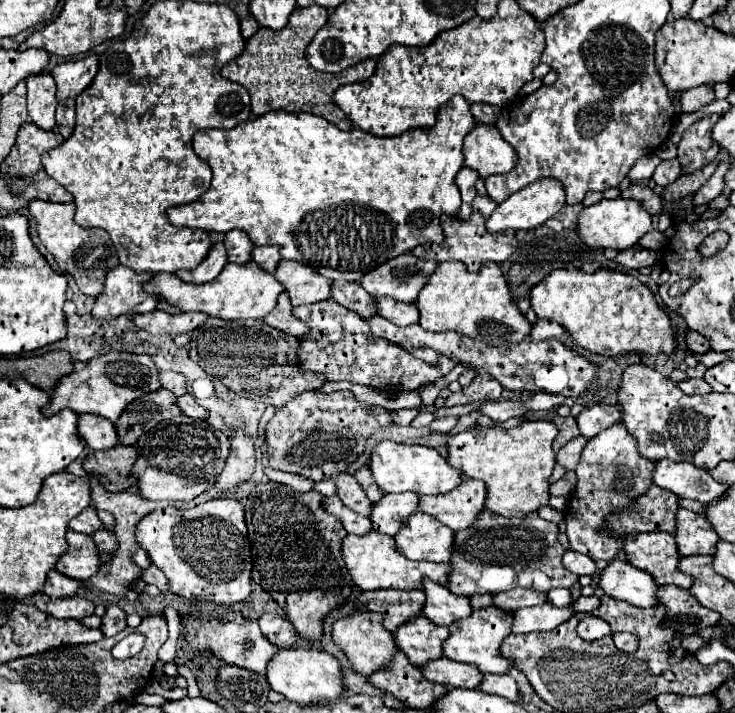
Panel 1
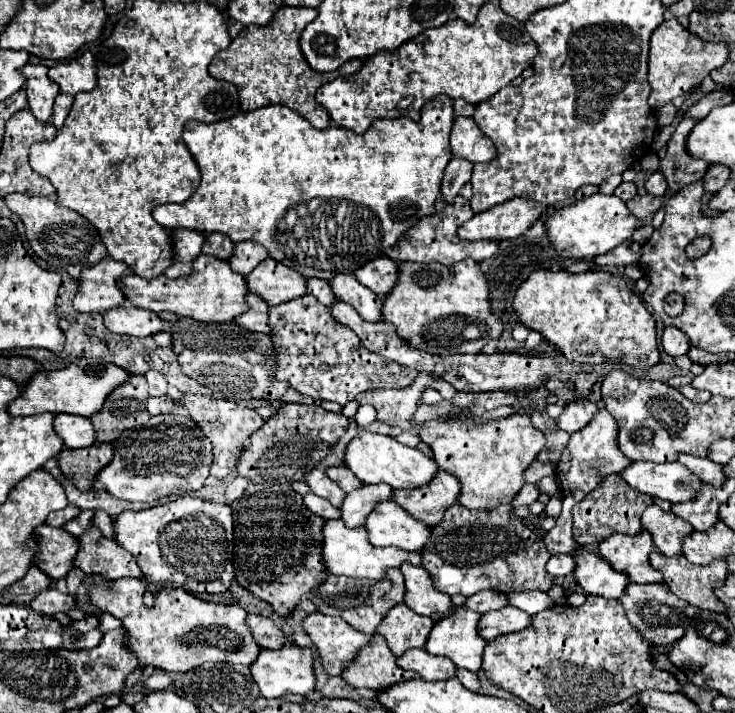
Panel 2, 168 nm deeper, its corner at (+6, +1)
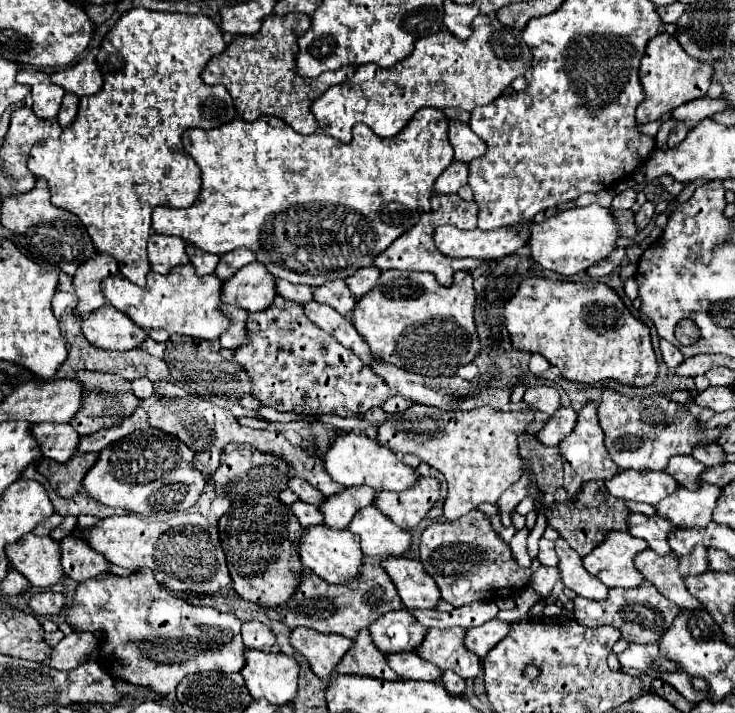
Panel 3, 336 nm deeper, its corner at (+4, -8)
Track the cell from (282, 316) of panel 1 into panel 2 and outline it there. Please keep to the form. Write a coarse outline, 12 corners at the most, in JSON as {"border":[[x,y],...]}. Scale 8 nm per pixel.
{"border":[[246,296],[250,310],[236,318],[248,330],[270,334],[268,304]]}

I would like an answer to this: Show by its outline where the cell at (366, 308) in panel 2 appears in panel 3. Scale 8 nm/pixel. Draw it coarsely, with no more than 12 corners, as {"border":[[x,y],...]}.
{"border":[[342,279],[314,289],[314,301],[350,319],[356,297]]}

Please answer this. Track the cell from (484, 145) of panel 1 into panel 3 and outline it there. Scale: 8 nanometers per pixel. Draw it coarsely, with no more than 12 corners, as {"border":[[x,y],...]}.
{"border":[[450,121],[456,161],[484,155],[484,141],[466,123]]}

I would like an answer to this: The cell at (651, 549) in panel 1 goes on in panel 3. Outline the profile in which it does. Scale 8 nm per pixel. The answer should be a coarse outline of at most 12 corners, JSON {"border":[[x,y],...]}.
{"border":[[610,531],[582,557],[606,587],[638,587],[644,575],[634,555],[644,539]]}

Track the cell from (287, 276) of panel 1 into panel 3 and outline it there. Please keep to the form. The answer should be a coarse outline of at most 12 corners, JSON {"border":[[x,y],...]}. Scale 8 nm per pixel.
{"border":[[254,261],[224,281],[222,303],[262,311],[274,277]]}

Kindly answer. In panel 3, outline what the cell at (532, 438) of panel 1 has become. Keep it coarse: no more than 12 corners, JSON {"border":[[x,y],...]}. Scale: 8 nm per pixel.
{"border":[[412,405],[378,443],[448,481],[444,517],[520,479],[530,409]]}

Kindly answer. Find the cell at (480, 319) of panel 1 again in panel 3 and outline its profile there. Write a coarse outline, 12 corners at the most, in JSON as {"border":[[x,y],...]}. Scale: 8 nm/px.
{"border":[[384,271],[352,325],[384,363],[456,375],[478,355],[472,275]]}

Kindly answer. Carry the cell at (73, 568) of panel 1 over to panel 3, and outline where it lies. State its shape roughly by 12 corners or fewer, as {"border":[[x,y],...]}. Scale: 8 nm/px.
{"border":[[24,535],[8,561],[36,587],[64,575],[60,543]]}

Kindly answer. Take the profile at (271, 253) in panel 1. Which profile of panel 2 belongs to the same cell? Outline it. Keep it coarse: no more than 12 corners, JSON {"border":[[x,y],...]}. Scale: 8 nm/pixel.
{"border":[[238,242],[228,262],[244,276],[266,258],[258,242]]}

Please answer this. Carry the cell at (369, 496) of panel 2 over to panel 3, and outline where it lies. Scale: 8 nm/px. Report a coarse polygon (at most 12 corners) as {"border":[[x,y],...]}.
{"border":[[348,487],[324,497],[324,523],[346,529],[354,513],[372,505],[372,487]]}

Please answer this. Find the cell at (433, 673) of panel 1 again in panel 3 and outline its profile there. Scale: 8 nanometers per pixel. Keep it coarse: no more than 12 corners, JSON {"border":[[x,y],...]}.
{"border":[[414,651],[386,655],[388,665],[414,681],[438,681],[442,671]]}

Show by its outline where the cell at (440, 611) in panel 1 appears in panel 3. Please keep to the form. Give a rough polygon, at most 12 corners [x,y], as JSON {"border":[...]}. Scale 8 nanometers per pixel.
{"border":[[388,557],[380,565],[406,609],[436,609],[440,589],[420,561]]}

